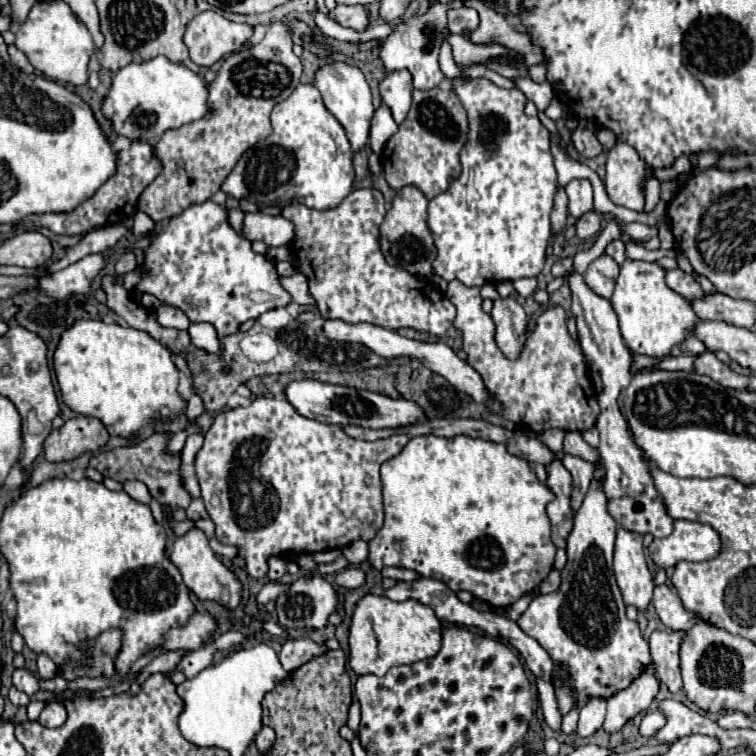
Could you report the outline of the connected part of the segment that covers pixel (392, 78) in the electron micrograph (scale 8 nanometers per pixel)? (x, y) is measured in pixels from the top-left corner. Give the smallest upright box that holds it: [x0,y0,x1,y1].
[380,69,412,123]

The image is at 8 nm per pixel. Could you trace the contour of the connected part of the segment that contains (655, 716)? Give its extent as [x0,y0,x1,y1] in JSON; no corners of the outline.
[640,711,666,737]

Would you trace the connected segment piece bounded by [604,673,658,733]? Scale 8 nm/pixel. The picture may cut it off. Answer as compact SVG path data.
M642 673L626 689L622 689L616 695L606 699L608 713L606 713L604 729L610 733L618 731L630 717L648 709L648 705L656 697L656 693L658 693L658 679L650 677L648 673Z

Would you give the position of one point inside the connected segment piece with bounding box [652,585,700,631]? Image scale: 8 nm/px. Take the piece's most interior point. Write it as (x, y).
(668, 606)

